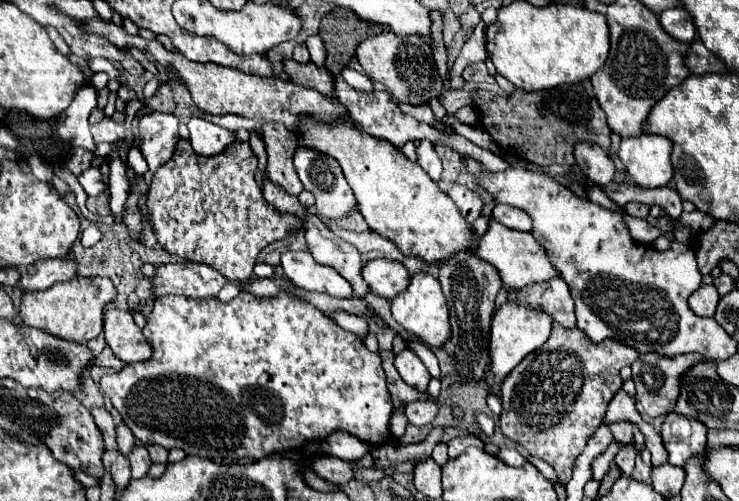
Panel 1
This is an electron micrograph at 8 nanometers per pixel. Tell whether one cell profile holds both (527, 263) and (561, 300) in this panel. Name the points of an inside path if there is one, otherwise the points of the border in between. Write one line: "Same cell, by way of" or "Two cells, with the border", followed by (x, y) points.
Two cells, with the border (507, 300), (508, 296), (511, 295), (513, 291), (520, 291), (522, 288), (528, 287), (530, 284), (553, 280), (554, 278), (557, 278), (559, 275)

